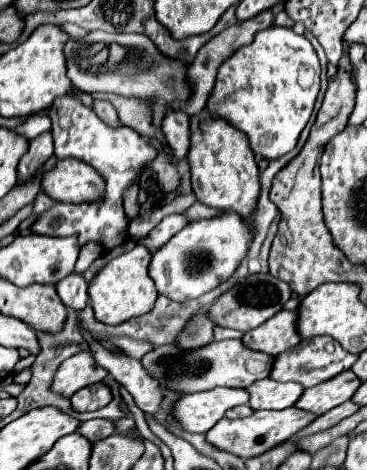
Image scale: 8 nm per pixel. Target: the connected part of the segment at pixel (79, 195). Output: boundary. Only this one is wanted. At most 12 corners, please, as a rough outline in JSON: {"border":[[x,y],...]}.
{"border":[[58,159],[42,175],[54,201],[96,199],[102,177],[80,159]]}

